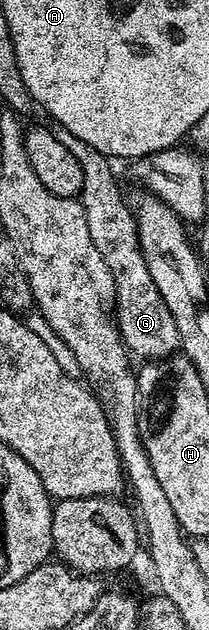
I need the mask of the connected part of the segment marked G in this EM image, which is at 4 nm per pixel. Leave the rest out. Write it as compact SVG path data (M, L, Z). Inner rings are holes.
M56 126L55 131L58 140L62 140L66 149L82 164L82 188L78 201L84 206L86 224L90 224L90 240L94 240L94 248L98 248L102 260L106 260L110 276L114 276L114 318L127 353L132 356L137 354L140 360L171 358L180 350L178 324L174 324L174 316L170 316L170 308L166 308L166 300L162 300L162 292L158 292L158 284L154 284L146 269L146 260L142 260L136 221L122 190L120 194L116 174L112 171L113 163L102 152L98 152L98 148L90 148L86 140L78 140L74 132L61 126Z

